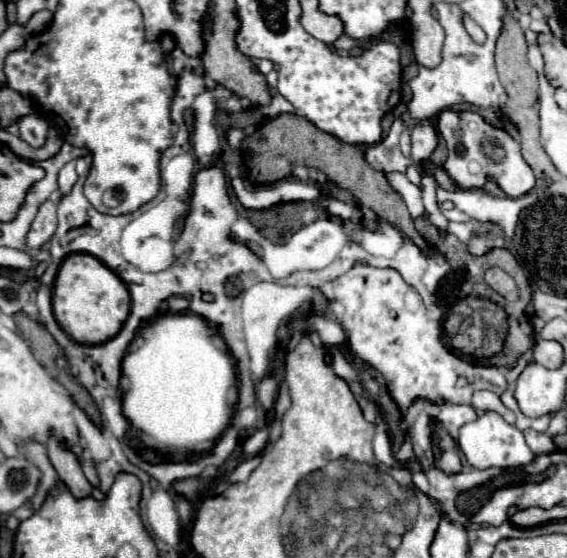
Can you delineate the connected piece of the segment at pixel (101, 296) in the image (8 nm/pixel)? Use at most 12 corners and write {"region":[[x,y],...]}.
{"region":[[70,254],[52,310],[80,344],[102,344],[130,312],[126,284],[96,256]]}

